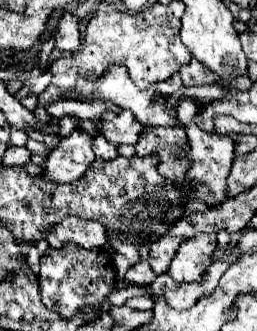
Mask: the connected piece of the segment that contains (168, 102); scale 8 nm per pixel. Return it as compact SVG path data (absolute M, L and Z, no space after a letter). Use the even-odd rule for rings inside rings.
M112 65L108 67L100 77L96 79L88 79L88 77L78 77L78 83L76 83L76 89L72 93L68 93L70 97L80 97L80 99L90 99L90 101L106 101L106 103L112 103L120 109L128 109L136 115L136 121L144 127L150 127L150 125L164 125L164 127L176 127L180 125L178 121L178 107L180 107L180 97L172 97L172 95L164 95L162 101L154 99L154 95L146 93L146 91L140 91L130 75L128 75L128 69L124 65Z

